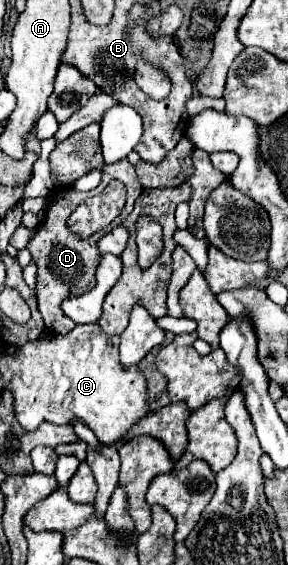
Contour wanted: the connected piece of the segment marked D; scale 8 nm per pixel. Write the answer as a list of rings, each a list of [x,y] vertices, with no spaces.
[[[122,159],[118,163],[105,165],[103,167],[103,176],[100,185],[91,191],[68,191],[64,199],[56,201],[48,213],[46,213],[46,219],[38,225],[36,229],[36,235],[30,239],[28,243],[28,251],[32,253],[32,261],[36,261],[38,265],[38,281],[36,281],[36,299],[38,299],[38,309],[44,317],[44,323],[46,323],[46,329],[48,331],[54,331],[58,335],[66,335],[68,331],[72,331],[72,327],[76,325],[70,317],[66,317],[60,309],[60,303],[68,297],[76,297],[76,295],[82,295],[86,291],[90,291],[94,285],[96,285],[96,279],[94,279],[94,271],[100,263],[100,251],[96,247],[96,241],[106,235],[108,231],[98,231],[94,233],[90,239],[78,239],[74,233],[68,231],[66,227],[66,219],[70,217],[70,213],[86,199],[100,194],[107,186],[107,184],[113,180],[118,179],[126,185],[127,197],[126,203],[122,210],[122,213],[116,217],[110,224],[109,230],[114,229],[124,221],[124,217],[132,211],[132,205],[136,201],[136,197],[142,193],[142,185],[134,173],[134,165],[128,161],[128,159]]]

